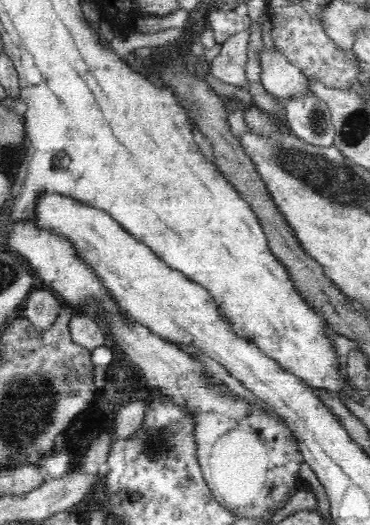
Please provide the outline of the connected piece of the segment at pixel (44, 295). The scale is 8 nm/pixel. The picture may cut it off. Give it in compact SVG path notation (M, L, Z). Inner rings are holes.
M37 285L25 298L21 309L25 316L36 325L36 329L45 329L53 320L56 320L60 307L60 302L54 296L54 290Z

